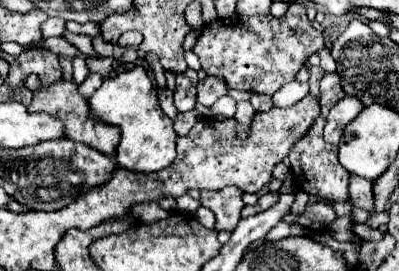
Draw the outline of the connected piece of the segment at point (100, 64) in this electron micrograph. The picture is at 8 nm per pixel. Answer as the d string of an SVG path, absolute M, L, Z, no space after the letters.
M87 57L87 65L93 73L99 73L103 79L111 77L111 61L109 59L103 59L103 57L91 59L91 57Z

